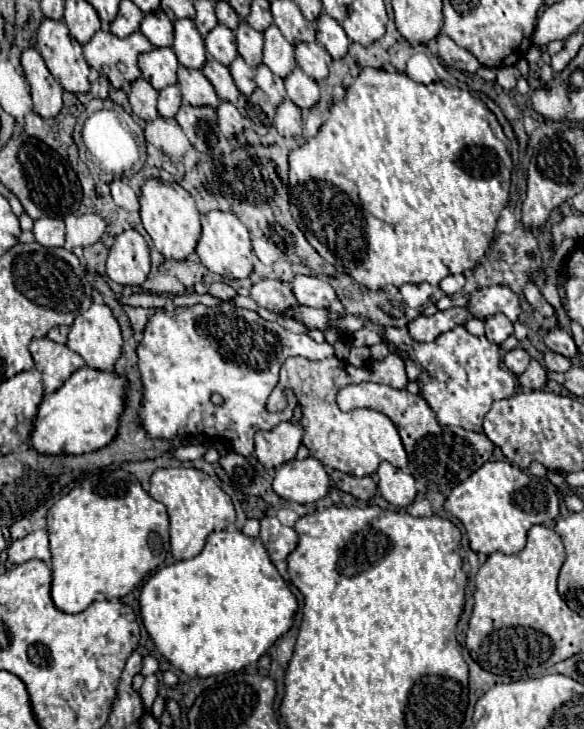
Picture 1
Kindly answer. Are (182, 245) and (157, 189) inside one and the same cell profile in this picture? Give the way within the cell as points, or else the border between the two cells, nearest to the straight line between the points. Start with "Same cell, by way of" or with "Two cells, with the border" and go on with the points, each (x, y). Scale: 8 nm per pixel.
Same cell, by way of (180, 234)

